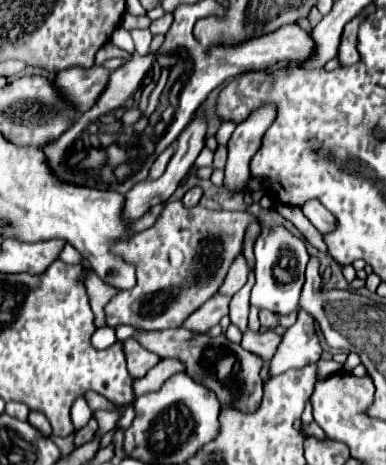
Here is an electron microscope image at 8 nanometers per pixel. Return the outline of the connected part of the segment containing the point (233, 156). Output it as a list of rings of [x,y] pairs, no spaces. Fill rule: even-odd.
[[[266,104],[250,114],[248,120],[236,126],[230,142],[228,142],[228,162],[226,162],[226,176],[224,186],[232,194],[244,194],[240,186],[250,178],[250,158],[260,148],[264,132],[276,118],[276,108]]]

